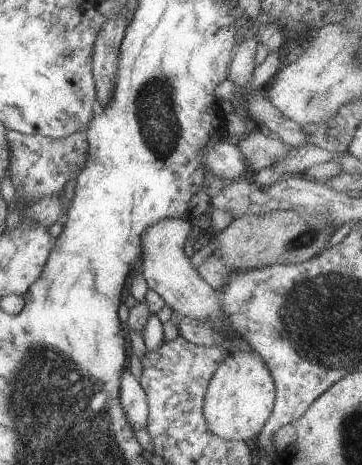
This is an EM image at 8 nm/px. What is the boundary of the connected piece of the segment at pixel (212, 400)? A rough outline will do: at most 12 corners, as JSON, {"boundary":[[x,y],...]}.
{"boundary":[[231,353],[204,398],[208,430],[252,442],[273,412],[266,362]]}

